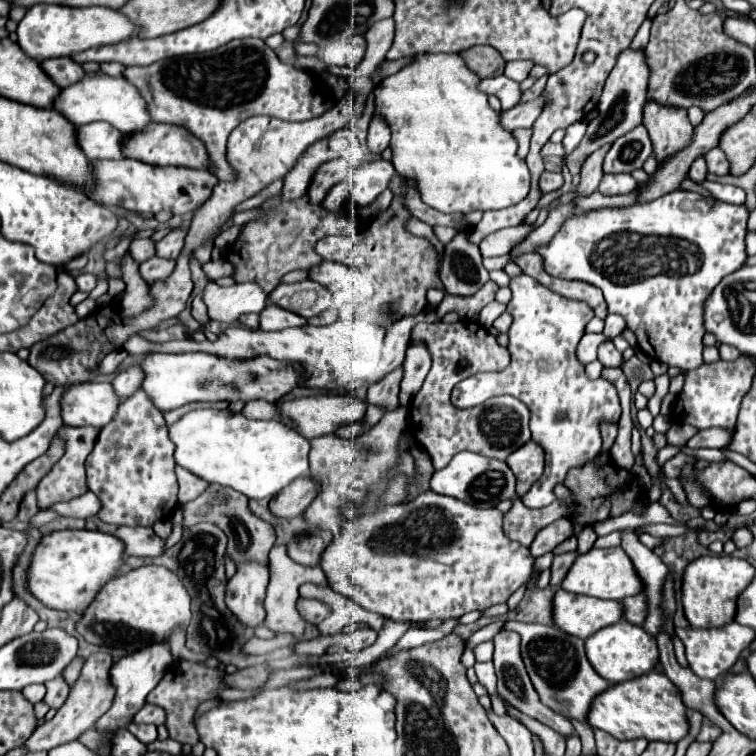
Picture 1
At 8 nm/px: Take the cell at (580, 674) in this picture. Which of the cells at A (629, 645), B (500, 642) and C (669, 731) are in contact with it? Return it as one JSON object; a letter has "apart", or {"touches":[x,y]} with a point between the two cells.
{"A":{"touches":[593,666]},"B":{"touches":[523,662]},"C":{"touches":[592,702]}}

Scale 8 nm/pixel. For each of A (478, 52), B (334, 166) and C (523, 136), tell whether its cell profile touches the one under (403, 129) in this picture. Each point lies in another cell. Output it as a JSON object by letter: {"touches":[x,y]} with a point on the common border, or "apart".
{"A":{"touches":[468,66]},"B":"apart","C":{"touches":[517,147]}}

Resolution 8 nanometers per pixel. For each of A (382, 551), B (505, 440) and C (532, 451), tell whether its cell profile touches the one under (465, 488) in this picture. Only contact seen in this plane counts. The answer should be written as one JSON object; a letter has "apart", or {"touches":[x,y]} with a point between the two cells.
{"A":{"touches":[461,499]},"B":{"touches":[473,452]},"C":{"touches":[513,474]}}

